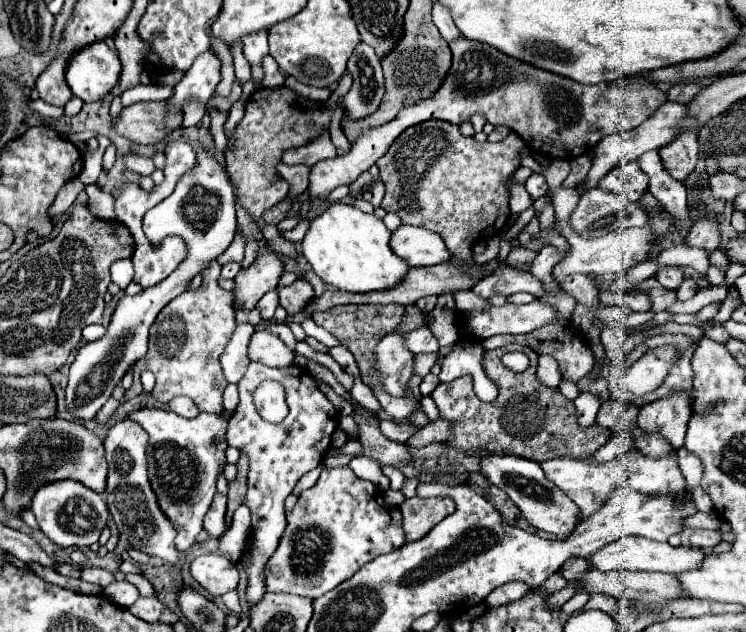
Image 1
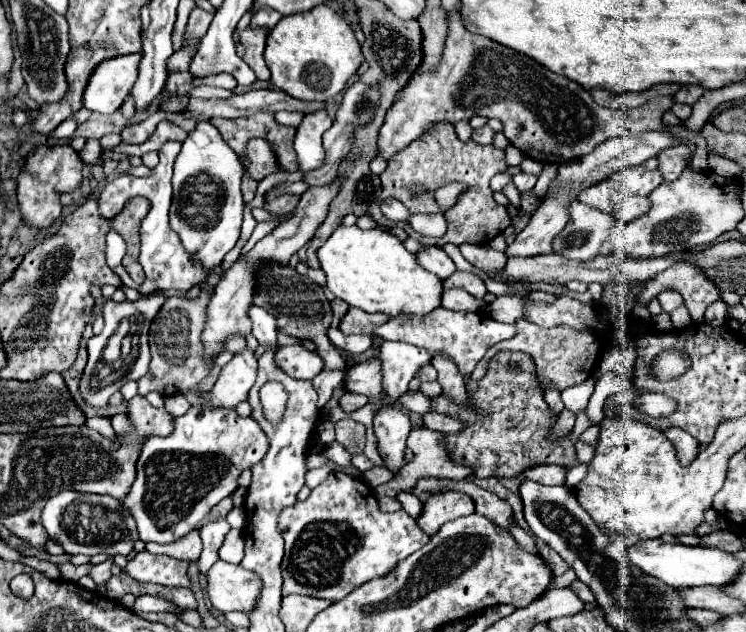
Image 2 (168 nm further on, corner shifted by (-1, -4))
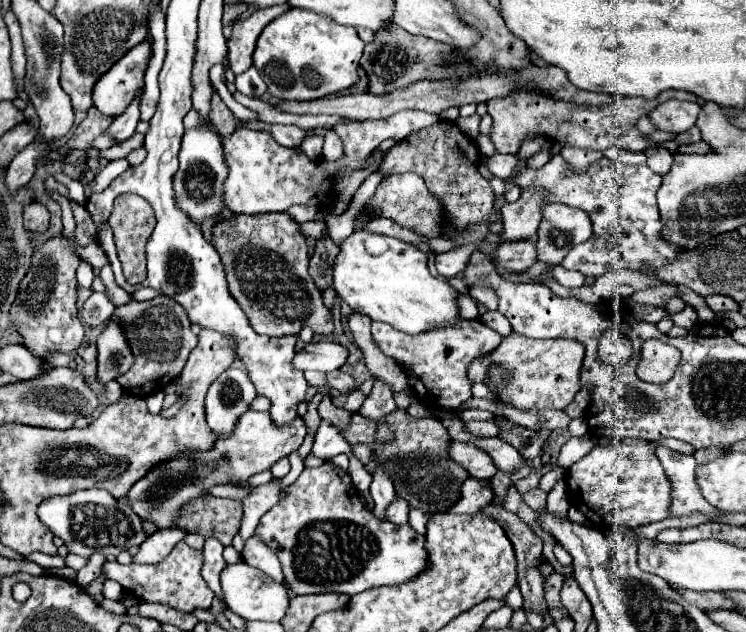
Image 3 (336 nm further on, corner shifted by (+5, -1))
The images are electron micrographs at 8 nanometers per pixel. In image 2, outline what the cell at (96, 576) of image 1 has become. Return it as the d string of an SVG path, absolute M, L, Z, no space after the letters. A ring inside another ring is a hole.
M61 563L59 565L59 573L61 573L61 579L67 579L67 581L73 581L77 583L83 575L87 575L91 569L91 565L81 565L81 567L75 567L73 563Z

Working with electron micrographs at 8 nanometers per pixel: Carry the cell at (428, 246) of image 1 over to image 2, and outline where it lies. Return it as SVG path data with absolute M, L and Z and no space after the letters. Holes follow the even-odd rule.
M425 247L421 253L417 253L417 261L431 273L439 275L441 279L447 279L451 273L455 273L455 263L441 247Z

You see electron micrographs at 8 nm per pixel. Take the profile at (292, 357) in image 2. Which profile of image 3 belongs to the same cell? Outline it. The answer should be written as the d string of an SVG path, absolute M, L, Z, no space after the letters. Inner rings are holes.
M311 342L295 354L293 368L301 372L307 372L307 370L333 372L341 368L345 360L347 360L347 348L335 342Z

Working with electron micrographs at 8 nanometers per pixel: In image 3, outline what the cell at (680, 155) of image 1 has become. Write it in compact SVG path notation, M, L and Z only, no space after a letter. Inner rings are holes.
M657 146L657 148L649 148L649 150L647 150L647 166L649 166L653 172L665 176L665 174L669 172L671 164L673 164L673 154L671 154L667 148Z

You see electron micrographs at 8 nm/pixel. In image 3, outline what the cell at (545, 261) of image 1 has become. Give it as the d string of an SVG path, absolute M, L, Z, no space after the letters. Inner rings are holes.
M511 332L505 336L495 348L495 352L489 352L487 356L481 356L479 360L471 362L471 368L467 370L471 382L485 382L487 366L489 364L501 364L511 372L509 386L499 390L499 400L505 404L513 404L517 408L567 408L569 402L579 392L579 376L581 366L585 358L585 348L579 342L557 342L557 340L531 340L525 336L519 336L517 332Z

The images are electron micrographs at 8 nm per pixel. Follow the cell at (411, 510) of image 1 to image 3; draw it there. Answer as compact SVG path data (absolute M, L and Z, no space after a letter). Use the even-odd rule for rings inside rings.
M467 478L461 484L461 498L447 510L451 514L477 514L485 504L493 500L493 490L479 478Z

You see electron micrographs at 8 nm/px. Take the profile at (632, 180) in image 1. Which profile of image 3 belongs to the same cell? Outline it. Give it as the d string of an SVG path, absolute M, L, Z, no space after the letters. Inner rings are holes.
M557 154L543 168L525 168L515 178L519 188L533 184L543 186L551 192L551 202L569 204L589 214L593 222L593 238L589 238L585 244L577 244L561 262L563 268L579 270L585 276L601 276L609 270L637 270L641 264L653 264L659 268L683 252L683 248L677 248L661 238L661 220L655 202L655 192L661 186L661 176L651 168L625 166L603 158L585 174L567 174L567 170L567 164Z

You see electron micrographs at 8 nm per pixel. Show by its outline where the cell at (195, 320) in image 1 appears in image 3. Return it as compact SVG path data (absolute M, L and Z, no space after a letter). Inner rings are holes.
M157 296L153 300L119 306L113 316L123 324L125 336L135 356L131 370L125 376L117 378L125 392L133 396L147 396L171 384L181 374L189 352L195 348L195 334L191 332L191 324L187 320L187 314L183 312L183 306L169 296Z

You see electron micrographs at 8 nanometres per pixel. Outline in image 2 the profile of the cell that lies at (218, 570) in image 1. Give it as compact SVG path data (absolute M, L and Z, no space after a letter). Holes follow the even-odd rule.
M217 561L207 573L207 591L215 609L221 613L241 611L251 613L257 609L263 583L257 573Z

